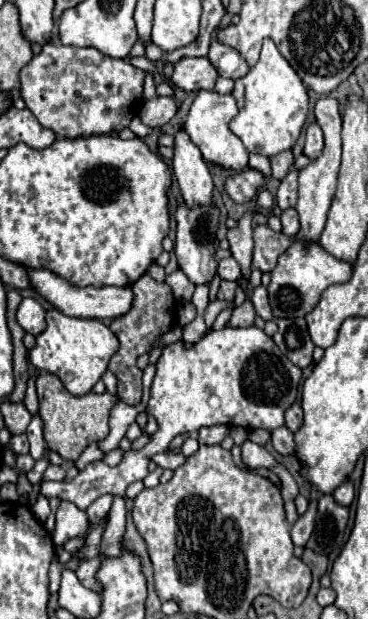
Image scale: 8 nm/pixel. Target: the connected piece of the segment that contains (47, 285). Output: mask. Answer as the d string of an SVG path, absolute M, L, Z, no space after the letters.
M28 268L28 276L30 276L30 284L34 290L38 290L38 294L42 298L46 298L54 308L58 308L60 312L64 312L66 316L74 316L74 318L118 318L128 314L128 310L132 310L134 304L134 294L130 286L102 286L102 288L94 288L94 286L86 286L86 288L76 288L72 284L68 284L64 278L56 276L50 270L30 270Z

